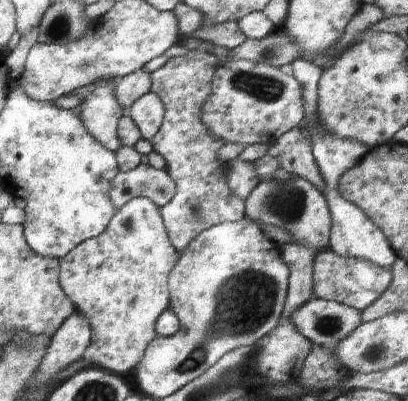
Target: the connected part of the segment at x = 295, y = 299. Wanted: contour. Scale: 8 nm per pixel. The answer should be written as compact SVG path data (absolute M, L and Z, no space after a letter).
M282 244L282 261L289 269L288 299L281 319L290 319L315 297L313 268L316 255L307 245Z

